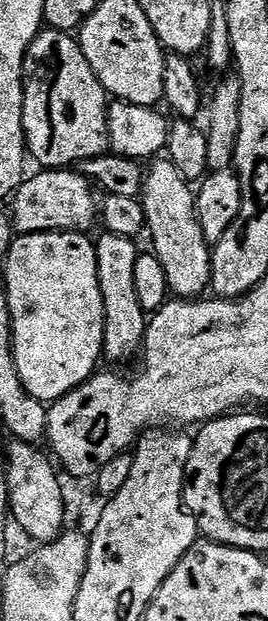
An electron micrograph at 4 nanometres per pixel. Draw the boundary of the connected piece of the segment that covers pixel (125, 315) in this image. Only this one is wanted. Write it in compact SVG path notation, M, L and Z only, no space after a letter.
M108 231L102 235L95 240L95 253L97 282L101 286L101 298L105 306L103 356L111 360L134 361L140 355L149 319L149 313L141 306L141 302L137 302L136 267L141 248L135 245L138 243L130 236L118 236Z

